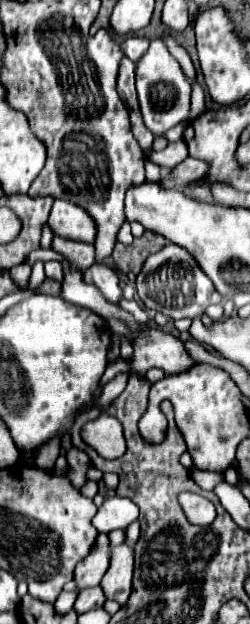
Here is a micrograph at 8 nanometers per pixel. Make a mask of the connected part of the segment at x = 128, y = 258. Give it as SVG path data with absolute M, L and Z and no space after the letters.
M144 233L140 239L134 239L134 243L130 247L124 247L122 243L116 243L116 249L112 253L116 269L122 273L134 273L138 275L144 261L148 259L148 255L158 253L166 247L164 237L156 237L154 233Z

